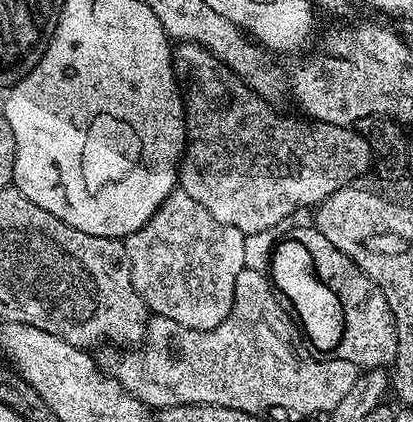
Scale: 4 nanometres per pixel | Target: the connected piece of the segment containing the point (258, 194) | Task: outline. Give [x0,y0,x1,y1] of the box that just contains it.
[172,42,373,235]

